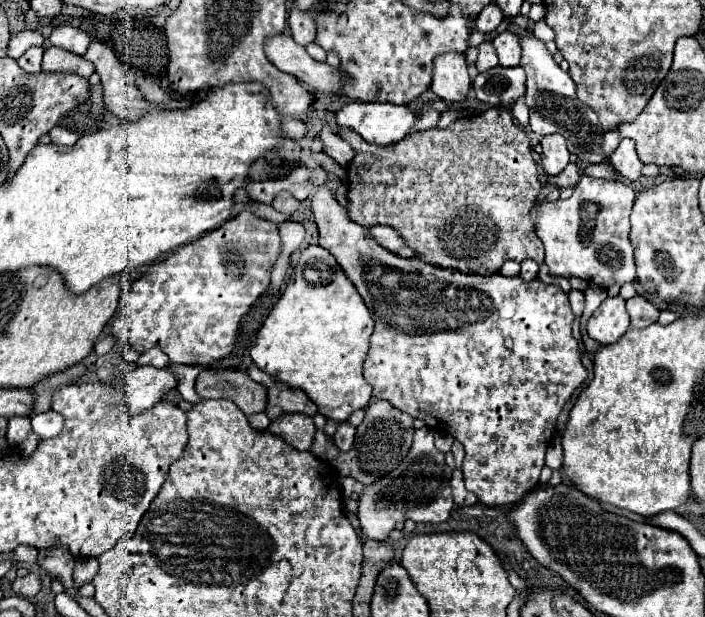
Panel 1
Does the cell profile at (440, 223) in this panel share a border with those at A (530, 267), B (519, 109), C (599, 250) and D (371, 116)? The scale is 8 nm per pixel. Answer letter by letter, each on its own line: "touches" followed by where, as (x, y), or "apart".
A: touches (530, 259)
B: touches (515, 122)
C: touches (540, 241)
D: touches (371, 143)

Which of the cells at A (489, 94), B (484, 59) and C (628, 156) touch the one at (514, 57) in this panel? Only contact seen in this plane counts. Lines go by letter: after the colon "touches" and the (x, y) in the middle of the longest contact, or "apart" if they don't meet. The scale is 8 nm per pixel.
A: touches (509, 66)
B: touches (496, 52)
C: apart

